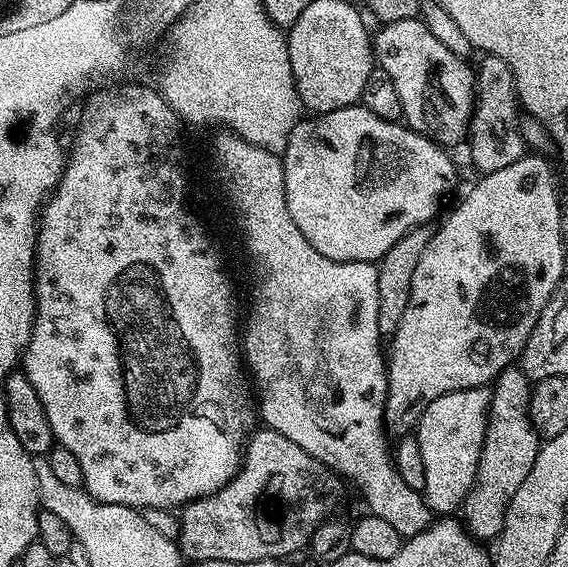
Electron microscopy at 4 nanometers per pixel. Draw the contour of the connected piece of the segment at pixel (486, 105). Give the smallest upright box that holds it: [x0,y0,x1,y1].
[468,54,528,175]

